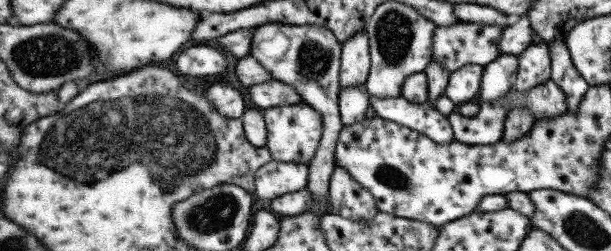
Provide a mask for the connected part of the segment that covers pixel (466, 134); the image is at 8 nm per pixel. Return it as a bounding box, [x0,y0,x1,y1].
[447,100,507,146]

